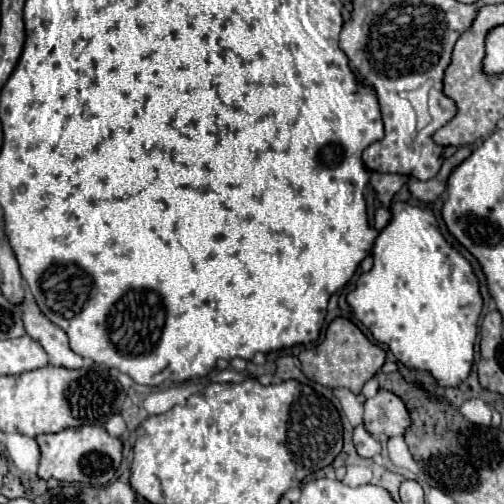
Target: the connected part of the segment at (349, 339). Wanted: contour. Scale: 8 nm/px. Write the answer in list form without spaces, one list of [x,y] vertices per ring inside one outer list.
[[[335,318],[327,328],[325,340],[319,346],[315,346],[311,354],[307,354],[307,350],[301,352],[299,360],[301,360],[301,370],[303,374],[307,374],[307,378],[329,388],[347,388],[353,394],[359,394],[363,384],[369,378],[373,378],[377,370],[383,366],[385,350],[371,344],[351,320]]]

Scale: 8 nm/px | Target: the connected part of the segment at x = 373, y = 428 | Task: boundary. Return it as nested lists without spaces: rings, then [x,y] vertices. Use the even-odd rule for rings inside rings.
[[[381,390],[377,396],[365,400],[363,424],[373,436],[403,436],[411,420],[405,410],[405,404],[393,392]]]

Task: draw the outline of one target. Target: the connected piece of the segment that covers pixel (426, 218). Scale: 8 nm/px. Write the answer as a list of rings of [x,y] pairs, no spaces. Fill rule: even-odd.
[[[395,202],[391,206],[391,214],[391,222],[375,238],[373,268],[359,274],[355,290],[347,294],[345,300],[351,306],[355,318],[371,330],[377,342],[387,344],[403,366],[431,372],[439,386],[455,388],[469,376],[473,366],[477,320],[483,308],[479,280],[475,278],[471,264],[445,242],[439,232],[437,218],[429,208]]]

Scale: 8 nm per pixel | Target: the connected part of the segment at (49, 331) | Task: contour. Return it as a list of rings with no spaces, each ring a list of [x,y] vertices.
[[[25,300],[21,306],[21,312],[23,312],[23,322],[25,322],[25,330],[31,338],[35,338],[47,352],[49,356],[49,364],[51,366],[63,366],[63,368],[81,368],[85,364],[83,356],[75,354],[71,348],[69,348],[69,342],[67,342],[67,334],[55,326],[53,322],[49,322],[41,312],[39,308],[35,308],[33,302]]]

